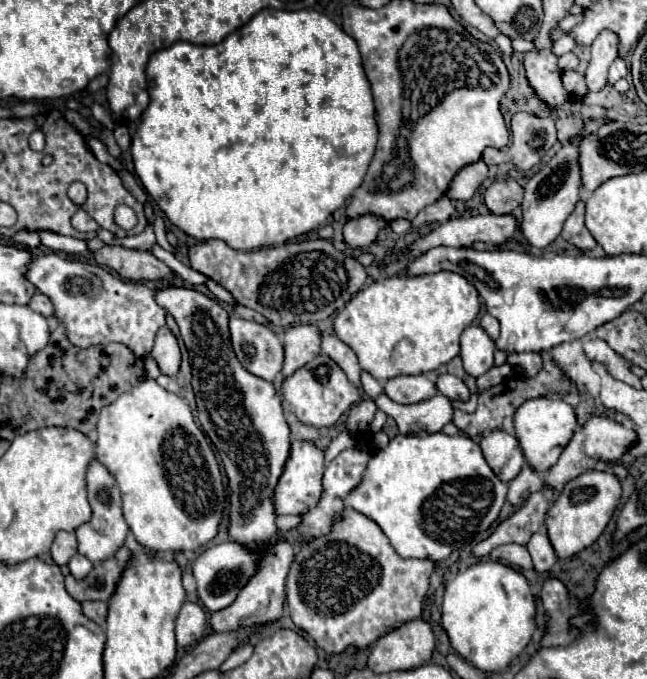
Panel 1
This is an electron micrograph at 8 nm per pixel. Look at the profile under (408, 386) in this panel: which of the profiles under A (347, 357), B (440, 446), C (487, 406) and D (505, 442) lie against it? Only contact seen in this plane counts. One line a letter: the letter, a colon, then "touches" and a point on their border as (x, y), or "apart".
A: apart
B: apart
C: apart
D: apart

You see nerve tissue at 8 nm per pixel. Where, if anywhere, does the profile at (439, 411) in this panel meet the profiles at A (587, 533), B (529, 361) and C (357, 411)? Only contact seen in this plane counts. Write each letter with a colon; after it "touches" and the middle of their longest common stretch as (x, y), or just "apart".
A: apart
B: apart
C: touches (376, 404)

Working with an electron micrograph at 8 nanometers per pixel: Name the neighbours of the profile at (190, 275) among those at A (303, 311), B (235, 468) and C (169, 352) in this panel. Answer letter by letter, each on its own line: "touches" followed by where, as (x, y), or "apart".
A: touches (199, 271)
B: touches (192, 286)
C: apart

